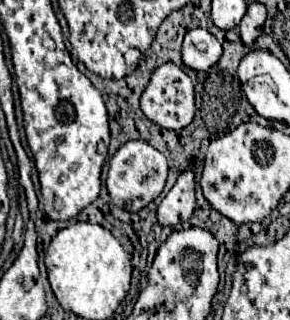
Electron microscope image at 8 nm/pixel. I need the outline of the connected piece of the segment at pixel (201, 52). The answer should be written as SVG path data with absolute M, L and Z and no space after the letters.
M195 28L185 34L183 42L183 64L195 72L207 72L221 58L221 44L217 38L203 30Z

